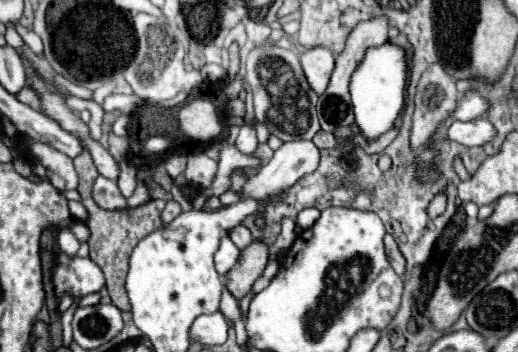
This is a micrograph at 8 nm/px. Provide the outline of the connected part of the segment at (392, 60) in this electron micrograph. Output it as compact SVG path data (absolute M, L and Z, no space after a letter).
M385 42L375 48L367 48L363 60L351 74L349 80L349 94L355 114L355 126L359 134L367 140L377 140L385 132L389 132L405 106L405 88L407 88L407 72L409 60L407 50L399 44Z

